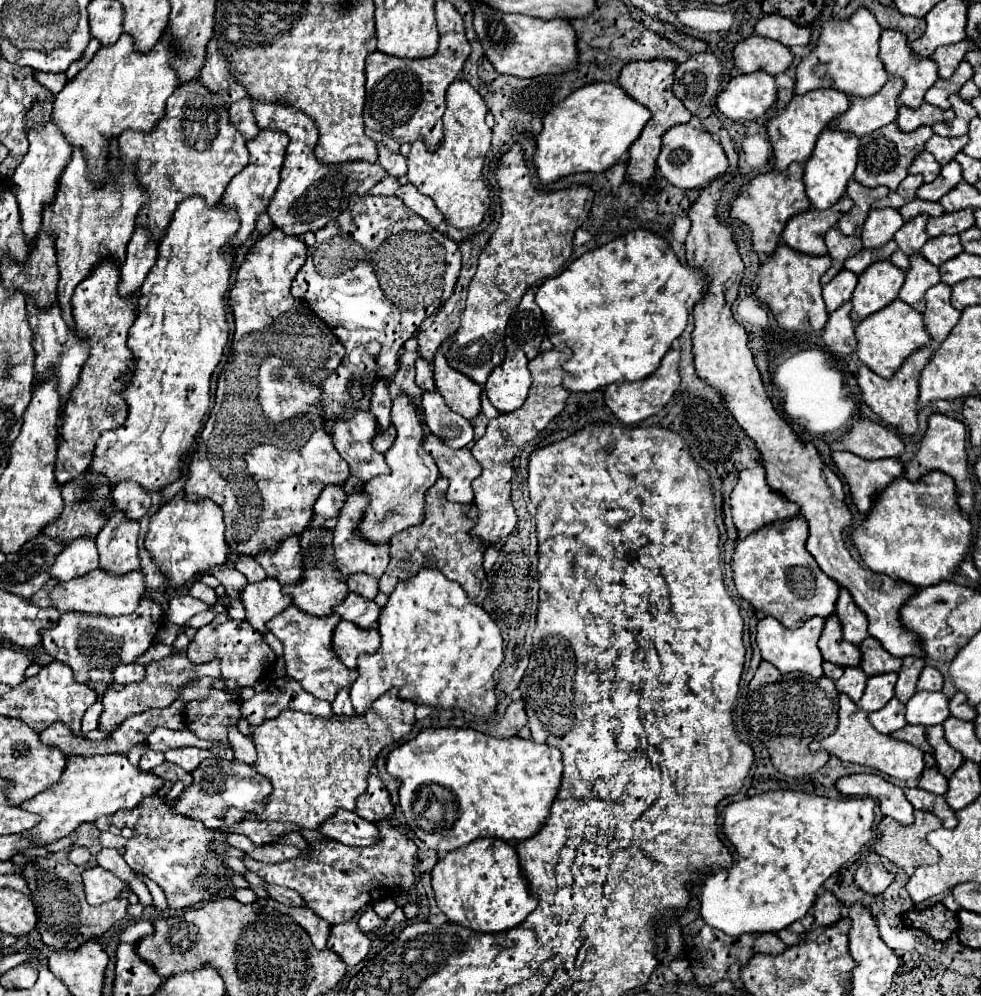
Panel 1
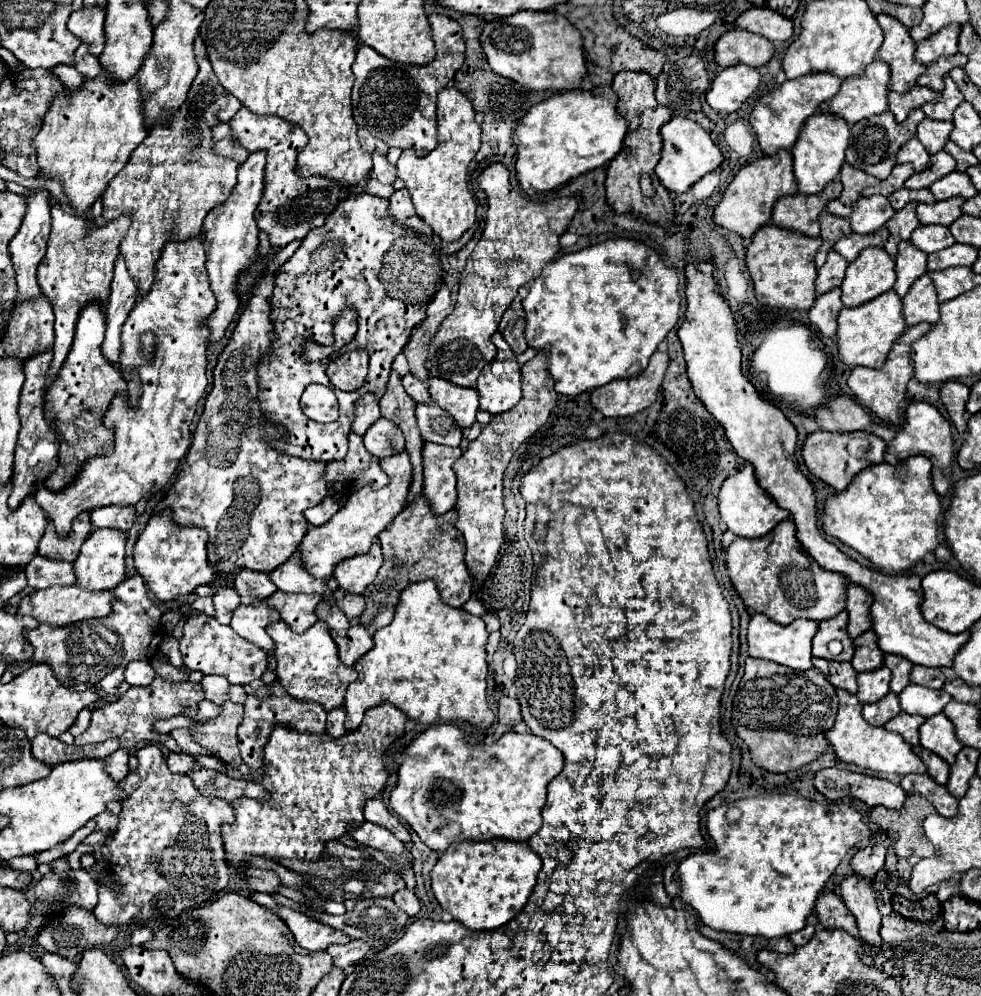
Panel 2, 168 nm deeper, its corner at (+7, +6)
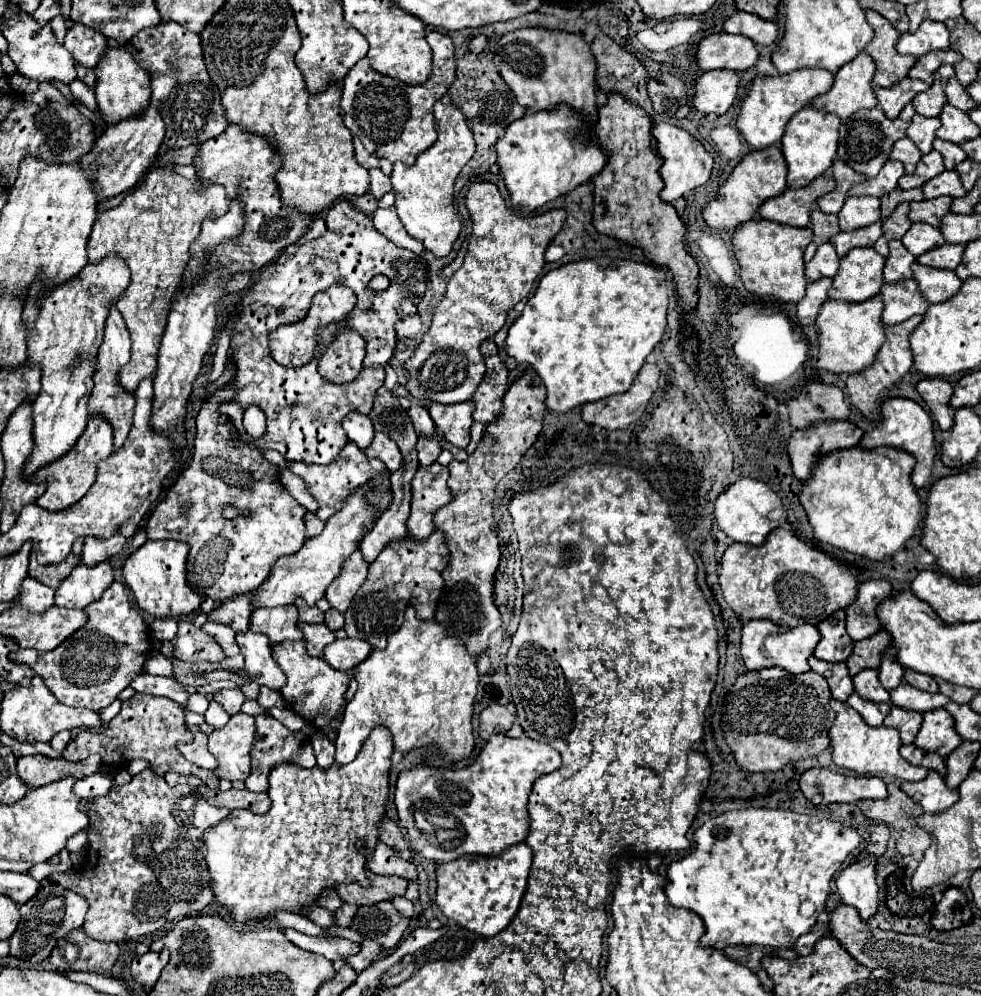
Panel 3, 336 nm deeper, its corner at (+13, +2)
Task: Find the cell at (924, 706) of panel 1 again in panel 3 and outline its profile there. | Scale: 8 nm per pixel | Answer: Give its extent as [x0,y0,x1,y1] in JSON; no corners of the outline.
[891,682,947,712]

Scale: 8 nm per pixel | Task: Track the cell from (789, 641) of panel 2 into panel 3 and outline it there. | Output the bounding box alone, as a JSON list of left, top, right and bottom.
[741,620,821,674]

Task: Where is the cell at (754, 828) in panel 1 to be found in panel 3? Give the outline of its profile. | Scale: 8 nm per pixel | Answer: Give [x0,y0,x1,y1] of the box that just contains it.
[665,808,863,948]

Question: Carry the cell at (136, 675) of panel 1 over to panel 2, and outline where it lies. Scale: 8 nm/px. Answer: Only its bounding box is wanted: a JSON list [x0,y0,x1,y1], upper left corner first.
[125,660,155,686]

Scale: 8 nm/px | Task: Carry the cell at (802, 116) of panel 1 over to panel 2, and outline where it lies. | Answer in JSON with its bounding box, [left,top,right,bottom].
[749,72,843,156]

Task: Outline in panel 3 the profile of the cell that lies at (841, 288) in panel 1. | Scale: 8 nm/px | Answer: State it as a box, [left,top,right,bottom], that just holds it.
[805,242,839,282]

